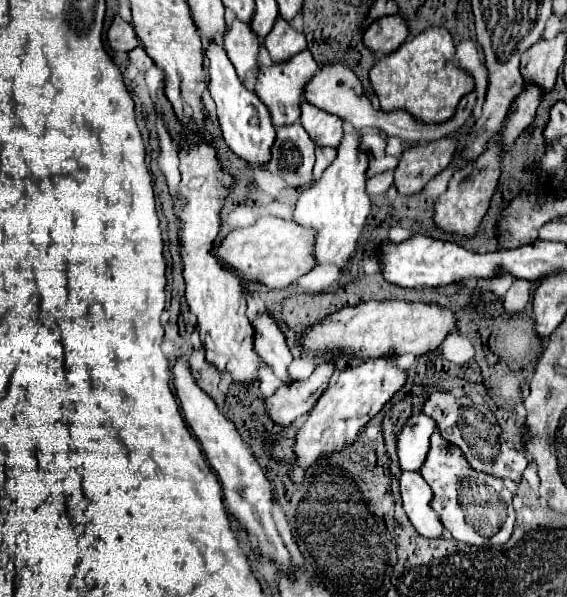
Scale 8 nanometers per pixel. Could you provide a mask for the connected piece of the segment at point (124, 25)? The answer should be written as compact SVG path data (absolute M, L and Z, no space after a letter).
M114 17L112 25L106 33L106 41L108 41L112 51L126 51L126 53L138 45L132 23L124 21L122 17Z

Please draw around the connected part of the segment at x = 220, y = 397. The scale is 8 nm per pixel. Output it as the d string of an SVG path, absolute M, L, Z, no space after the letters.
M204 349L190 353L190 373L196 379L198 387L202 391L206 391L216 401L218 407L222 407L224 405L224 393L218 389L220 373L216 369L212 369L212 365L208 365L208 361L204 359Z

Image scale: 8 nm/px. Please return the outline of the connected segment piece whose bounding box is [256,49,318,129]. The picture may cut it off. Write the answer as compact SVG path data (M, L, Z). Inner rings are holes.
M308 49L298 53L296 57L292 57L292 61L284 61L284 65L260 67L258 83L256 83L256 95L268 107L270 117L272 117L272 125L276 129L292 125L300 119L300 101L304 99L304 87L308 85L308 81L314 77L316 71L318 71L318 65L312 59Z

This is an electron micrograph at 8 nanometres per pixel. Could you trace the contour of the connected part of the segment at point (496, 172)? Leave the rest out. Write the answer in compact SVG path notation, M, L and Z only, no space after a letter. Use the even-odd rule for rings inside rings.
M490 141L488 143L488 151L484 155L480 155L480 159L476 159L476 163L466 163L464 167L456 169L446 193L442 193L438 197L438 201L434 203L434 223L440 231L450 233L450 235L462 235L462 237L474 237L482 217L488 211L490 199L496 191L496 183L500 177L500 143Z

